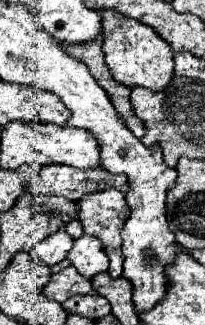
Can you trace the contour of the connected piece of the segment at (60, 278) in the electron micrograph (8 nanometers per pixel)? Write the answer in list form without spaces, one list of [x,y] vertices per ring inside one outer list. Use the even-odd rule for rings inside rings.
[[[68,266],[68,268],[60,270],[58,274],[52,274],[50,282],[44,288],[44,294],[60,304],[64,304],[70,296],[92,294],[92,292],[94,292],[94,288],[92,288],[90,280],[84,278],[82,274],[78,274],[74,266]]]

